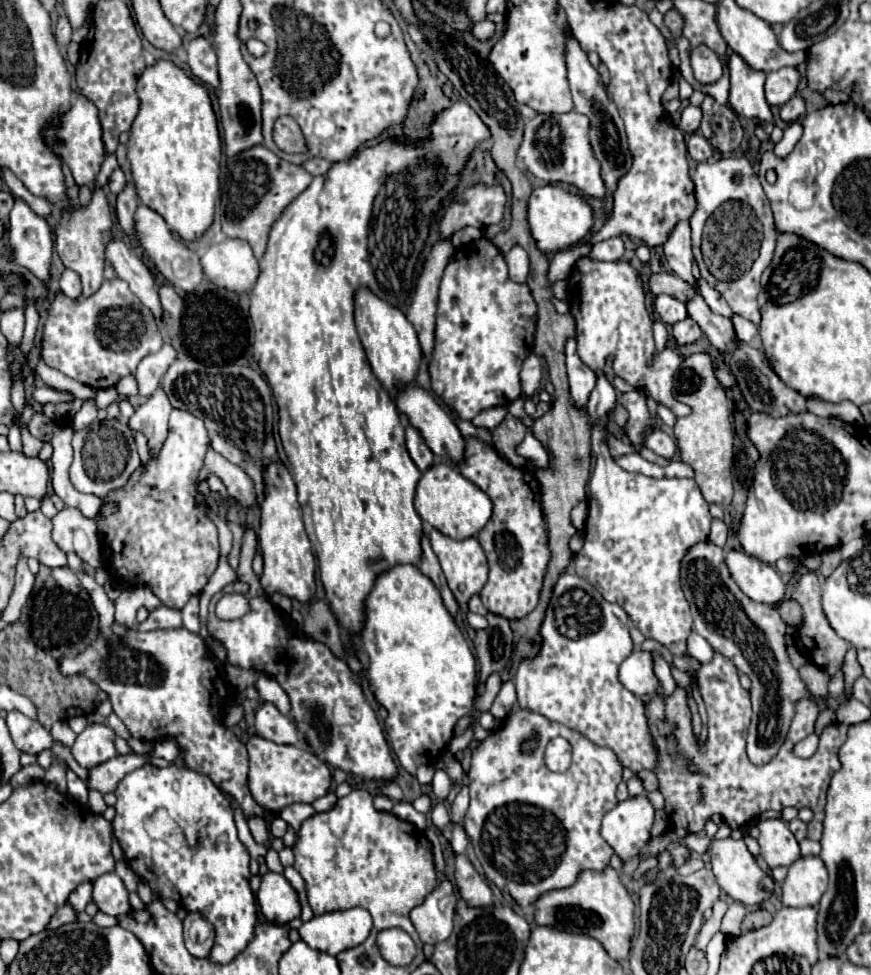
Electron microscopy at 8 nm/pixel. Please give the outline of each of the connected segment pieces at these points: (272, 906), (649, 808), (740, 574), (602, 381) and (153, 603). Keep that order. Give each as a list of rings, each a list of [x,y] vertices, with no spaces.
[[[268,872],[262,876],[260,892],[256,894],[258,906],[266,920],[274,924],[288,924],[294,918],[300,916],[300,900],[298,892],[292,888],[292,884],[284,878],[284,874]]]
[[[640,794],[618,802],[618,806],[604,816],[602,836],[624,862],[636,856],[650,840],[654,812],[652,802]]]
[[[732,550],[726,556],[726,564],[740,590],[754,602],[776,606],[784,600],[786,586],[772,566],[740,550]]]
[[[600,372],[598,374],[598,380],[596,380],[596,386],[588,398],[588,414],[592,418],[602,418],[604,414],[608,414],[612,408],[616,406],[616,390],[614,386],[608,382],[608,378]]]
[[[132,586],[132,588],[124,590],[116,602],[116,620],[119,624],[132,628],[137,623],[136,612],[142,606],[152,612],[152,610],[160,608],[162,602],[146,586]]]

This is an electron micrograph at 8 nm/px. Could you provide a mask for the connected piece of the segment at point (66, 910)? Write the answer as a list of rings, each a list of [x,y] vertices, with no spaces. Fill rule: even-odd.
[[[64,904],[62,908],[58,908],[58,910],[56,910],[56,914],[54,914],[54,918],[50,920],[48,928],[58,928],[58,926],[62,926],[62,924],[74,922],[74,920],[76,920],[76,916],[78,916],[78,912],[76,912],[70,904]]]

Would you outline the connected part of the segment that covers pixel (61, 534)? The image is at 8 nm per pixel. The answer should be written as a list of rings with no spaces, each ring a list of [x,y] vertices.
[[[64,508],[52,518],[52,540],[64,552],[74,552],[92,568],[104,566],[104,548],[98,538],[96,524],[82,516],[78,508]]]

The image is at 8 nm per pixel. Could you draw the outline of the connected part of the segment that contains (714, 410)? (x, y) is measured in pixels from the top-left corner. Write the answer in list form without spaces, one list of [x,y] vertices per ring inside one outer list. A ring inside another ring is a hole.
[[[692,354],[684,358],[676,374],[676,400],[688,404],[692,412],[678,418],[674,436],[680,450],[680,460],[692,466],[694,480],[708,504],[728,506],[733,498],[732,465],[734,463],[734,431],[731,422],[732,402],[716,380],[708,354]]]

